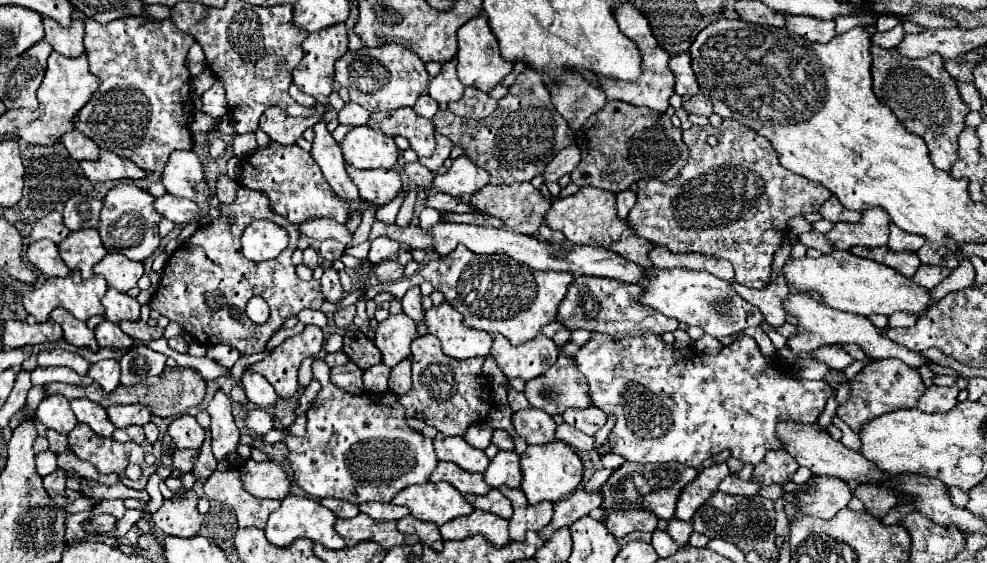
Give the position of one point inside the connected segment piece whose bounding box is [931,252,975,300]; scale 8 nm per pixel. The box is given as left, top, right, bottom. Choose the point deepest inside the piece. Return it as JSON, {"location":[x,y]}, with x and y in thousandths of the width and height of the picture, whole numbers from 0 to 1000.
{"location":[977,490]}

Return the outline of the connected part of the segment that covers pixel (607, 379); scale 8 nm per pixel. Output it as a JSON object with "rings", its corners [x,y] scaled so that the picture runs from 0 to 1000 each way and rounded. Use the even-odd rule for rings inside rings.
{"rings":[[[599,590],[599,604],[587,618],[587,625],[581,632],[585,643],[585,654],[589,657],[589,664],[595,671],[597,682],[597,707],[601,714],[601,721],[609,725],[615,739],[623,739],[623,760],[621,771],[617,771],[617,792],[621,792],[619,803],[631,810],[635,821],[645,821],[645,824],[660,824],[660,821],[690,821],[702,831],[708,831],[714,817],[718,817],[718,810],[728,806],[730,799],[739,799],[743,813],[753,817],[755,824],[769,824],[775,813],[775,803],[779,799],[787,799],[793,796],[793,785],[787,778],[787,753],[791,750],[810,750],[810,753],[826,753],[828,742],[832,739],[832,732],[836,728],[836,718],[840,707],[846,703],[846,693],[842,689],[842,682],[838,682],[836,675],[826,679],[826,675],[812,675],[805,671],[801,661],[799,643],[791,643],[789,636],[777,636],[771,629],[769,611],[761,600],[761,597],[753,597],[747,607],[735,615],[730,625],[726,629],[702,629],[698,636],[688,636],[684,639],[686,618],[682,611],[676,611],[670,597],[666,593],[649,593],[649,597],[637,597],[637,600],[617,600],[617,593],[609,593],[609,590]]]}

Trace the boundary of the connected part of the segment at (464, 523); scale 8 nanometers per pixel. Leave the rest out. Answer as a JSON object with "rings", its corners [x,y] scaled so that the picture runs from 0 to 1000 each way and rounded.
{"rings":[[[479,906],[473,917],[461,920],[445,938],[449,959],[469,959],[479,948],[493,952],[502,970],[512,970],[516,963],[516,924],[504,920],[497,909]]]}

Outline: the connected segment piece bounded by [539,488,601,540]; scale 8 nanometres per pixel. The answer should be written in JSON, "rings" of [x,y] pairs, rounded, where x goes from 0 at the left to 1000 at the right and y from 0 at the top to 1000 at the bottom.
{"rings":[[[585,867],[576,885],[570,885],[570,888],[564,888],[560,895],[562,902],[562,917],[558,924],[556,934],[552,934],[546,952],[550,959],[554,959],[558,952],[560,941],[568,938],[568,934],[579,934],[581,927],[585,927],[589,917],[595,917],[601,902],[607,902],[609,895],[609,877],[603,874],[603,877],[595,877],[591,867]]]}

